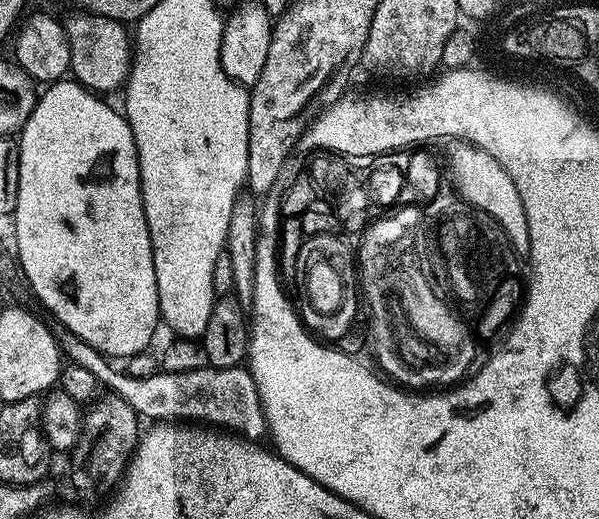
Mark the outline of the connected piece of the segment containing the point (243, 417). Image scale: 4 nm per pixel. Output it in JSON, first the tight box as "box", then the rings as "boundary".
{"box":[74,349,267,441],"boundary":[[[92,349],[74,363],[94,373],[97,382],[104,384],[119,400],[127,403],[145,420],[160,423],[199,423],[240,434],[245,440],[258,441],[267,434],[264,404],[251,372],[243,366],[214,368],[205,366],[188,372],[157,371],[152,376],[134,378],[125,370],[113,369],[103,354]]]}

